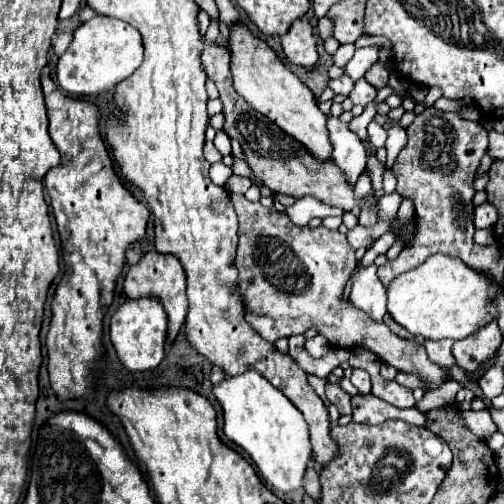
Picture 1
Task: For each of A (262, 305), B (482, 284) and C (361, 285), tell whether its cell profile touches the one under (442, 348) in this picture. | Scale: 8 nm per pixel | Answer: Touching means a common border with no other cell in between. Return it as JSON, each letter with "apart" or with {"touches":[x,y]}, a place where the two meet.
{"A":{"touches":[432,360]},"B":{"touches":[440,340]},"C":"apart"}

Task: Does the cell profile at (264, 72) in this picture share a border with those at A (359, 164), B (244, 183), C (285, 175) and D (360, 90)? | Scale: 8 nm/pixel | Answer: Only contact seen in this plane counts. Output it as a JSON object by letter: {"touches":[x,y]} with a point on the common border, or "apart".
{"A":{"touches":[328,136]},"B":"apart","C":{"touches":[266,116]},"D":"apart"}

